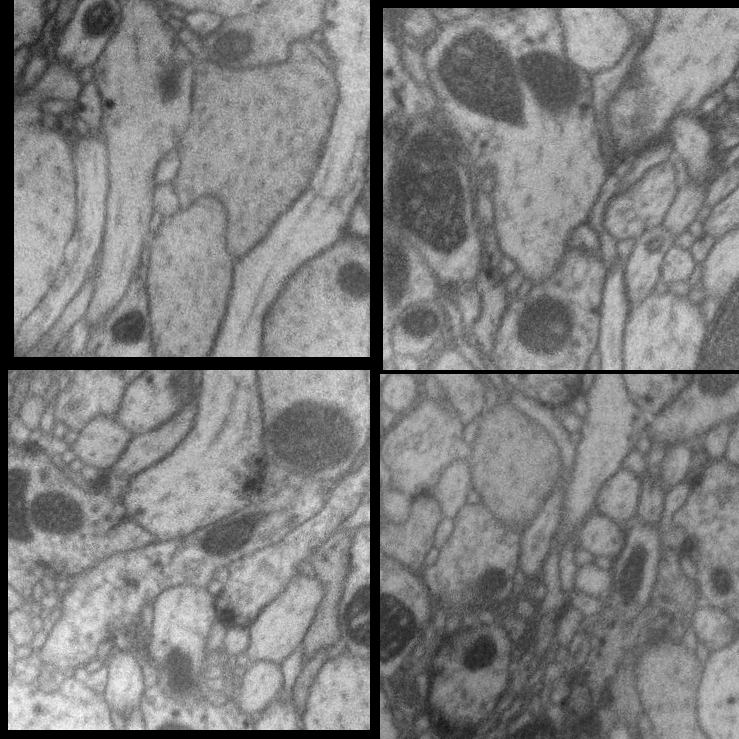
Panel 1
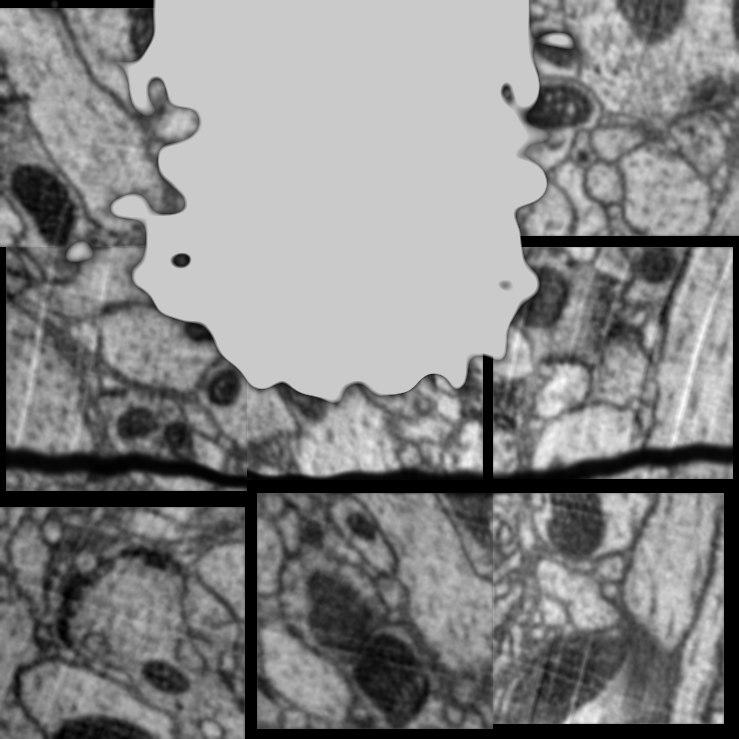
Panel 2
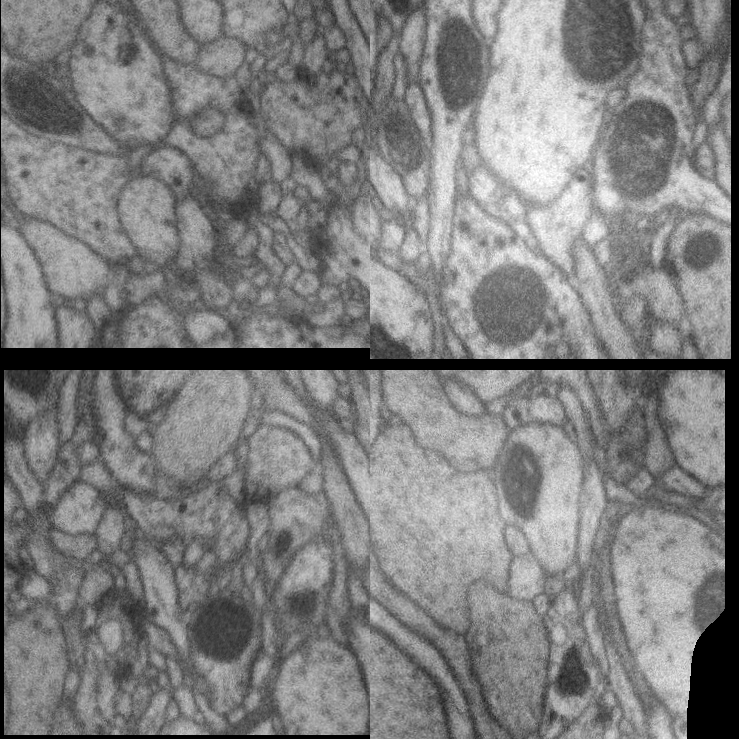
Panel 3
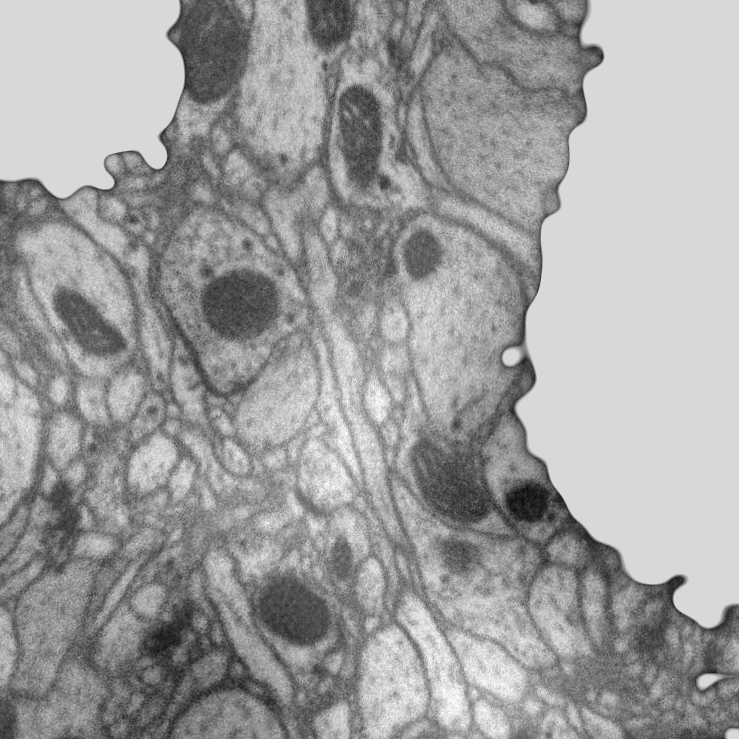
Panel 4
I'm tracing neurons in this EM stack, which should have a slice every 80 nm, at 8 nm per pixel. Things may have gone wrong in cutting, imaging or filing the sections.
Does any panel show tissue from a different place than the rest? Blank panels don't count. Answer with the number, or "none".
2

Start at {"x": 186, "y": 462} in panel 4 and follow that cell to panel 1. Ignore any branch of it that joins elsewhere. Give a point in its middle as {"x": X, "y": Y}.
{"x": 599, "y": 537}

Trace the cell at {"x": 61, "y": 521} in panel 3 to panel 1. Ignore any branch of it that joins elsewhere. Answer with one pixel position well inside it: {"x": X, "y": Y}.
{"x": 618, "y": 497}

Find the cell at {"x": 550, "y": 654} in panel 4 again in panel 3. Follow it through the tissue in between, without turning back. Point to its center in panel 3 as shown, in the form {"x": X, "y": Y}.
{"x": 505, "y": 304}

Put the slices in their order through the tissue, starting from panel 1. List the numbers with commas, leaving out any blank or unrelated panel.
1, 3, 4

